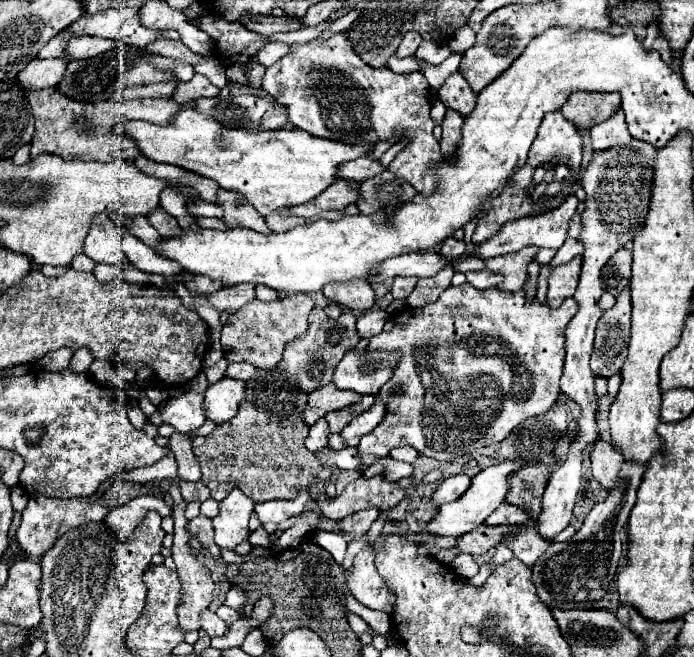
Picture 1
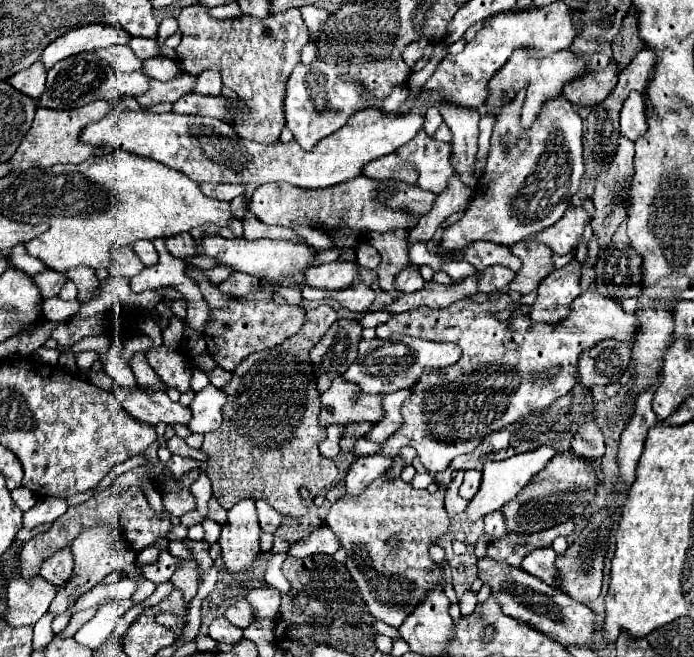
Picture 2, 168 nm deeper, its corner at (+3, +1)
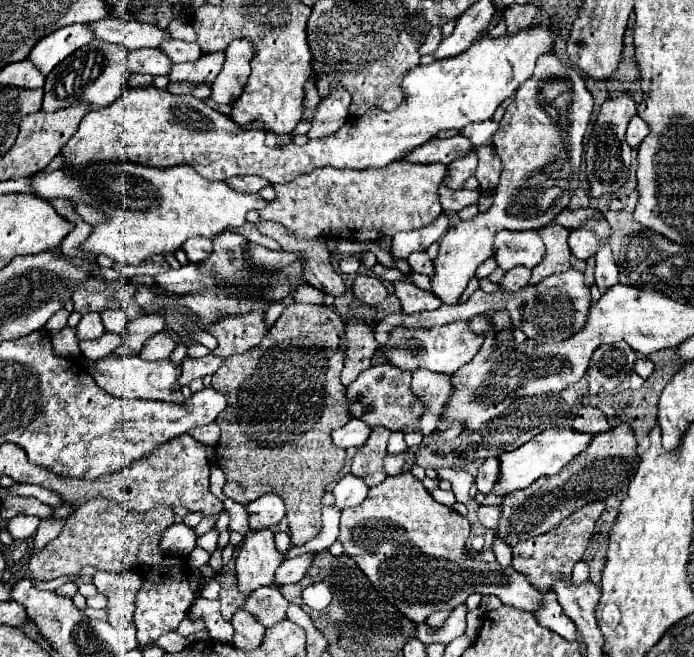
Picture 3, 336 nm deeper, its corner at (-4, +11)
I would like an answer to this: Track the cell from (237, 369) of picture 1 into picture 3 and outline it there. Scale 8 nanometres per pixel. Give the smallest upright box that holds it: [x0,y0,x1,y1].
[179,353,224,387]

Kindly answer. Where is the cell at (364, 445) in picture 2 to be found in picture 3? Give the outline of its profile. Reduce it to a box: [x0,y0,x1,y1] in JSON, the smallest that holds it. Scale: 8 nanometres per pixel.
[388,433,408,455]

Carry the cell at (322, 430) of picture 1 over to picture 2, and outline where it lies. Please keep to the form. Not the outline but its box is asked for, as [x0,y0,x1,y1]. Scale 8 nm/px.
[319,425,343,459]

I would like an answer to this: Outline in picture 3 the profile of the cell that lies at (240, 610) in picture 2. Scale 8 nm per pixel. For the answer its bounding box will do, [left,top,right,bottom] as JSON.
[244,587,288,627]

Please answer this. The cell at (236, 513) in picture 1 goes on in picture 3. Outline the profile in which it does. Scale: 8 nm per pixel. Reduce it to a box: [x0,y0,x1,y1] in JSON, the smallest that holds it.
[236,529,284,595]

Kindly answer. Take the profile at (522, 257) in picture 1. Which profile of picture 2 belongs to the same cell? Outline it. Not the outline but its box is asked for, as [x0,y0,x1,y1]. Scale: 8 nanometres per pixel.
[509,239,553,295]

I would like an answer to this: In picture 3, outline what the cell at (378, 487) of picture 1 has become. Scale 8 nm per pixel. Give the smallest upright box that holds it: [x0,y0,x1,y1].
[338,473,542,623]

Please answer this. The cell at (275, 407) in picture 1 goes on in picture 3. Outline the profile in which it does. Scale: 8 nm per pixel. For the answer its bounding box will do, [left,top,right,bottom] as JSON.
[212,303,350,547]

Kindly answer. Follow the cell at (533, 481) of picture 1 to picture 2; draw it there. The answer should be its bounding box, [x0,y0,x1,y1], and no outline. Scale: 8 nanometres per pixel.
[501,453,597,533]

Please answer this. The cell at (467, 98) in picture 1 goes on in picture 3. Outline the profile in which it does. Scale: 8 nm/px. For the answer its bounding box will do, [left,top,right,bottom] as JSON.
[442,151,478,189]

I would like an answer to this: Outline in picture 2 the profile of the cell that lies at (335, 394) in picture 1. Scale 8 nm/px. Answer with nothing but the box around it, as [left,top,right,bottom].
[319,377,383,427]

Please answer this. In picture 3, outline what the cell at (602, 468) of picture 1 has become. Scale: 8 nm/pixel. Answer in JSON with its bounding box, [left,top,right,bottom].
[572,405,610,435]

